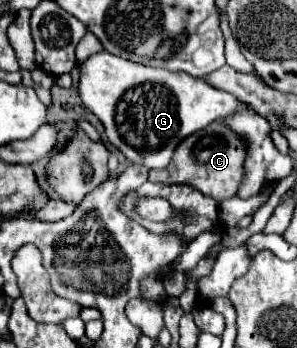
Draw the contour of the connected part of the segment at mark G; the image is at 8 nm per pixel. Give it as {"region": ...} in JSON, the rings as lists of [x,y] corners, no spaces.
{"region":[[[101,51],[91,55],[89,61],[81,65],[81,81],[79,95],[83,105],[103,123],[107,139],[131,161],[149,169],[165,169],[171,161],[175,147],[195,131],[205,129],[209,123],[219,121],[221,117],[233,113],[241,101],[227,91],[211,87],[205,79],[191,77],[187,73],[173,73],[161,67],[149,67],[141,63],[127,61],[109,51]]]}

